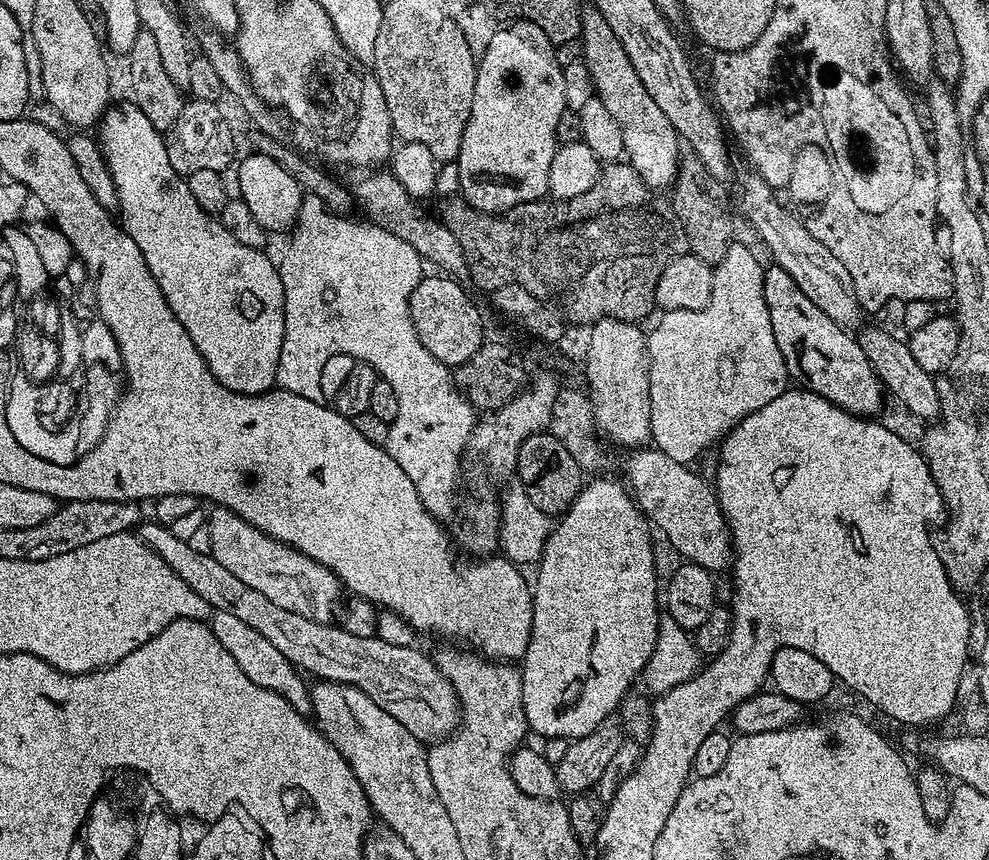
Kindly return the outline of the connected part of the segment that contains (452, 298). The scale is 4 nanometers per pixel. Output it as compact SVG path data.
M447 274L432 275L436 276L425 275L418 286L414 286L414 294L410 294L410 318L422 346L430 350L438 362L455 366L466 362L466 358L473 356L485 343L484 320L459 279Z

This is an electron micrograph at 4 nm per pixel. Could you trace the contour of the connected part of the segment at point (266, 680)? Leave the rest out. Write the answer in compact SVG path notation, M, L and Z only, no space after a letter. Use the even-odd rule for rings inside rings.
M213 611L210 616L210 627L214 638L218 638L218 643L226 649L226 654L234 658L238 670L242 670L242 674L246 674L246 678L250 678L254 686L262 686L262 690L274 690L279 696L286 698L286 702L290 702L294 710L305 714L311 713L309 685L304 684L305 677L278 651L278 646L272 645L267 638L262 638L258 630L251 628L247 622L241 622L234 614Z

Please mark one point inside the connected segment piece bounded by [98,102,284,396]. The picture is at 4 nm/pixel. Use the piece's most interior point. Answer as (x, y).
(229, 296)

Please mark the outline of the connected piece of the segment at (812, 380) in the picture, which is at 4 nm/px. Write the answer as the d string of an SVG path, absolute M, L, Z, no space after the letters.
M775 266L765 267L764 297L766 306L770 310L770 326L774 329L774 342L778 342L778 350L782 350L782 358L789 377L795 383L797 380L800 383L797 385L801 389L834 402L842 410L865 418L875 417L877 415L875 412L883 406L884 400L886 401L886 393L883 384L876 376L876 371L870 366L866 354L862 354L859 339L853 333L851 336L848 333L851 331L845 325L836 324L834 318L822 314L822 310L818 310L818 306L814 306L814 302L810 302L810 298L806 298L802 290L798 290L794 278L790 278L786 270Z

